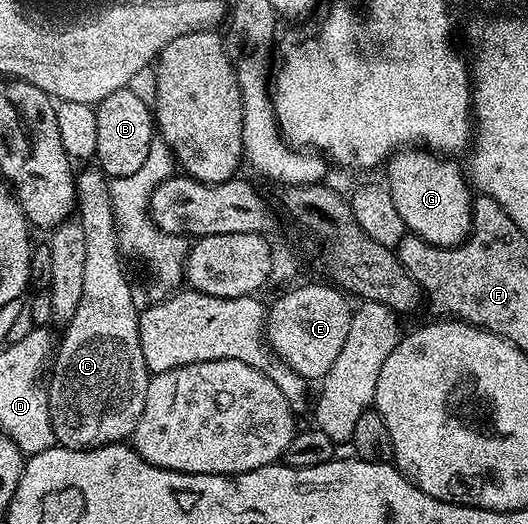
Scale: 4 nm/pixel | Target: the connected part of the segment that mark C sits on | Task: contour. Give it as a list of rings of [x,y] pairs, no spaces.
[[[99,168],[84,169],[75,174],[76,179],[76,203],[78,206],[78,220],[82,227],[82,235],[86,235],[86,267],[84,268],[84,278],[82,286],[82,303],[78,303],[78,311],[63,326],[64,338],[59,338],[58,348],[54,353],[54,360],[50,365],[50,376],[46,381],[48,390],[48,410],[50,411],[50,423],[54,427],[56,445],[61,449],[97,449],[100,445],[115,445],[124,443],[131,438],[132,432],[138,427],[138,419],[142,419],[142,411],[146,407],[146,391],[150,374],[146,367],[146,359],[142,359],[142,347],[140,346],[140,313],[136,309],[136,297],[132,294],[132,285],[128,282],[128,277],[124,274],[124,269],[120,266],[122,254],[120,251],[120,240],[116,238],[116,220],[112,214],[112,204],[110,203],[110,191],[108,190],[109,178],[100,172]]]

